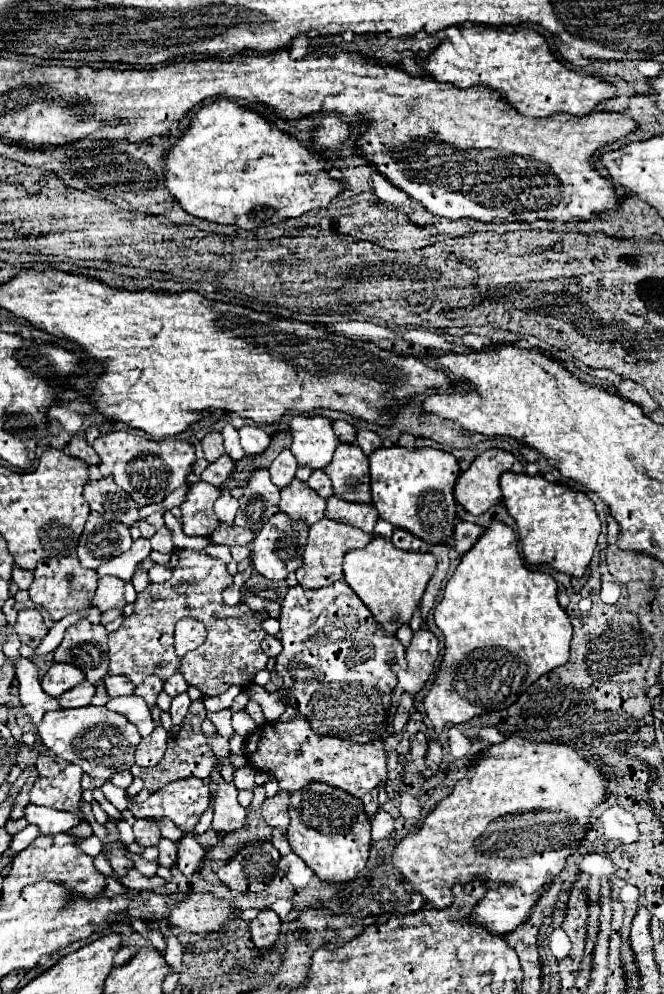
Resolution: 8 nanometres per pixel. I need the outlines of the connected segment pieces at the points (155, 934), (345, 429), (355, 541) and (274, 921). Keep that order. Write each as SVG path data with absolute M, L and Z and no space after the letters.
M144 922L144 925L146 926L146 933L152 946L164 954L166 949L165 936L158 929L154 927L147 927L147 926L152 926L152 924Z
M333 421L333 431L341 443L353 443L357 429L347 421Z
M323 517L319 523L311 525L309 543L305 547L305 553L303 553L303 565L295 571L299 585L305 589L319 589L319 587L325 587L325 585L339 581L343 577L341 563L343 563L345 551L355 549L355 547L365 547L369 541L371 541L371 535L363 533L361 529Z
M261 909L257 917L249 923L251 931L251 941L257 949L269 949L277 941L279 933L279 915L271 909Z

